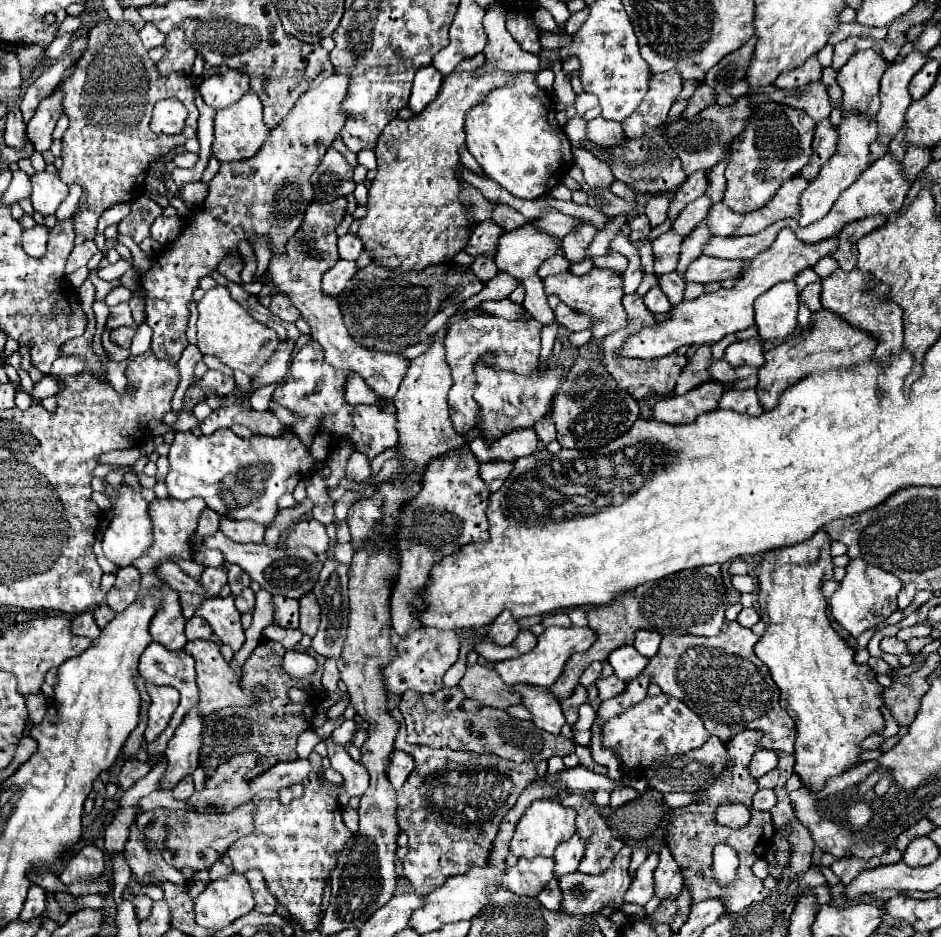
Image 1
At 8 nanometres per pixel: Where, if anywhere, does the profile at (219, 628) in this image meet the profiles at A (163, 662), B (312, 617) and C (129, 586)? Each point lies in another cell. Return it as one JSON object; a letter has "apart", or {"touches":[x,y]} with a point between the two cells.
{"A":"apart","B":"apart","C":"apart"}

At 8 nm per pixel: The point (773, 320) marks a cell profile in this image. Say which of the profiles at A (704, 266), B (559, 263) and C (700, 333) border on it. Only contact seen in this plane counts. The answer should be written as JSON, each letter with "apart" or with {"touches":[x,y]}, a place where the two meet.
{"A":"apart","B":"apart","C":{"touches":[764,292]}}

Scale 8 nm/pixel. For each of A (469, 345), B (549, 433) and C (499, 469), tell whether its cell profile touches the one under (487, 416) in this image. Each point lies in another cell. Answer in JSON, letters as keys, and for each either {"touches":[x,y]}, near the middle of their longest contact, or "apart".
{"A":{"touches":[495,368]},"B":{"touches":[539,419]},"C":"apart"}

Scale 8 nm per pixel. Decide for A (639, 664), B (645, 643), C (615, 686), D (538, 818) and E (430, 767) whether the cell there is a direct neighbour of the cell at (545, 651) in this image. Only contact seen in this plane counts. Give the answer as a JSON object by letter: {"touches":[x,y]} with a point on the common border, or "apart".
{"A":"apart","B":"apart","C":"apart","D":"apart","E":"apart"}

